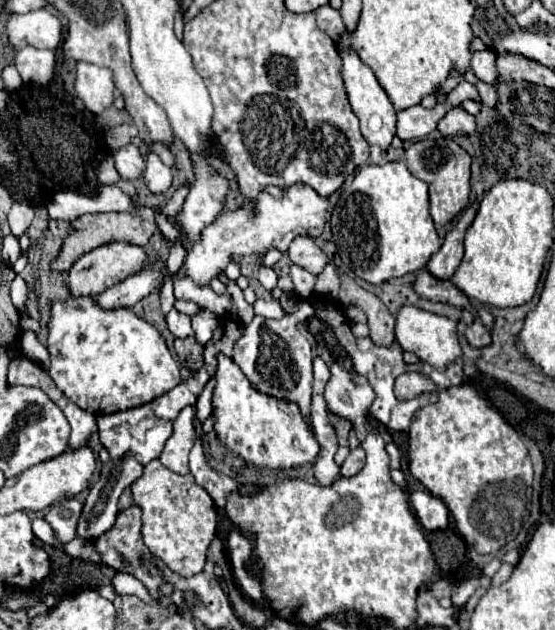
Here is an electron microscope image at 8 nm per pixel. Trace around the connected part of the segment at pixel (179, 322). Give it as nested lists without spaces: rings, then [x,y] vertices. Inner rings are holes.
[[[175,308],[165,316],[165,322],[167,322],[167,328],[177,336],[177,338],[187,338],[193,334],[193,328],[191,328],[191,318],[183,312],[177,312]]]

